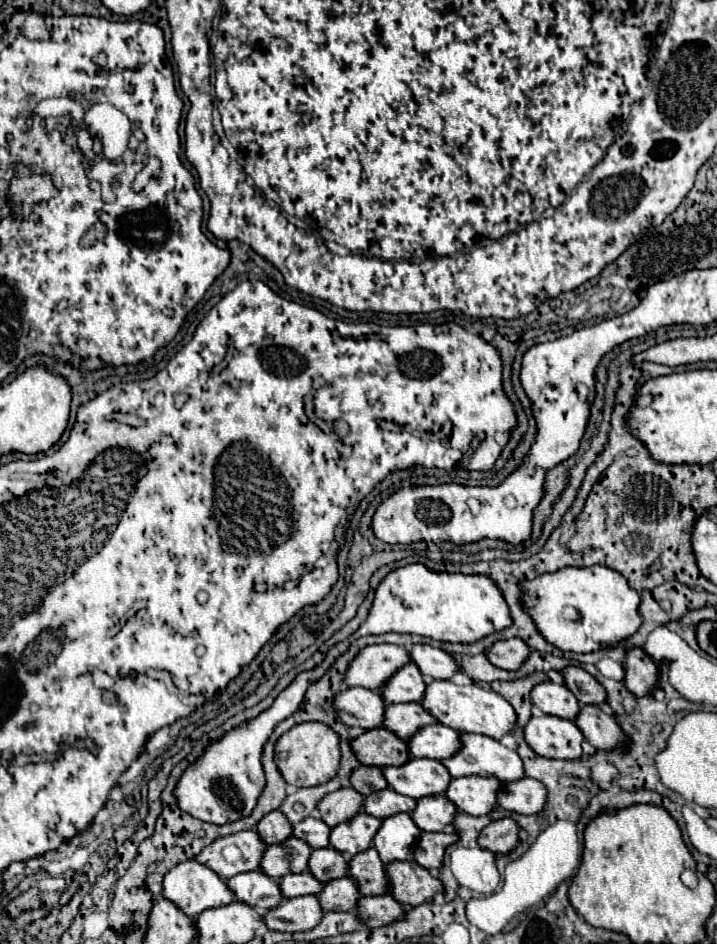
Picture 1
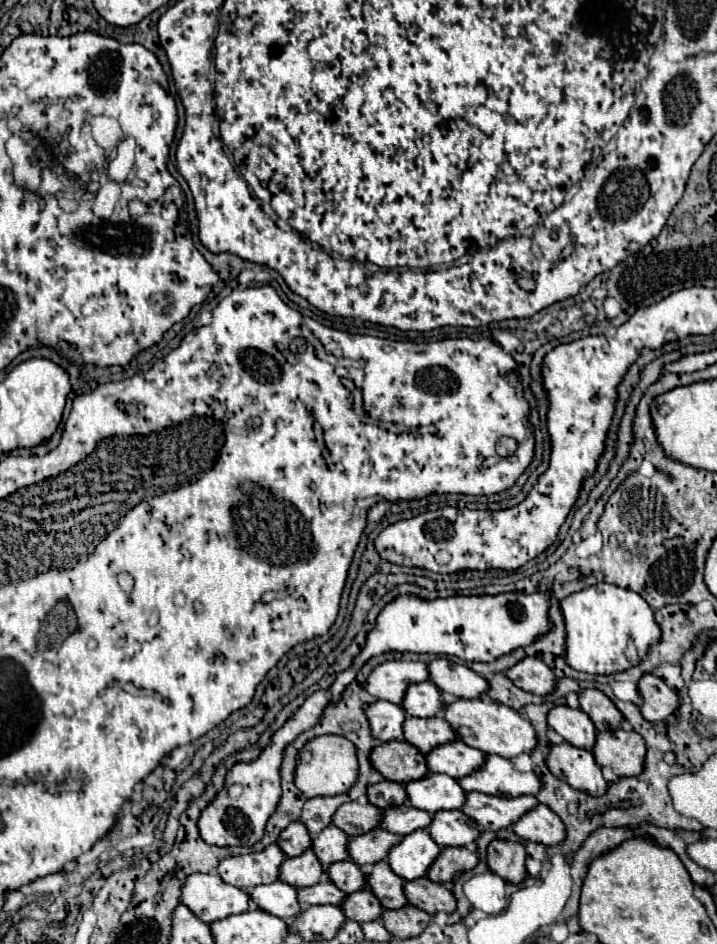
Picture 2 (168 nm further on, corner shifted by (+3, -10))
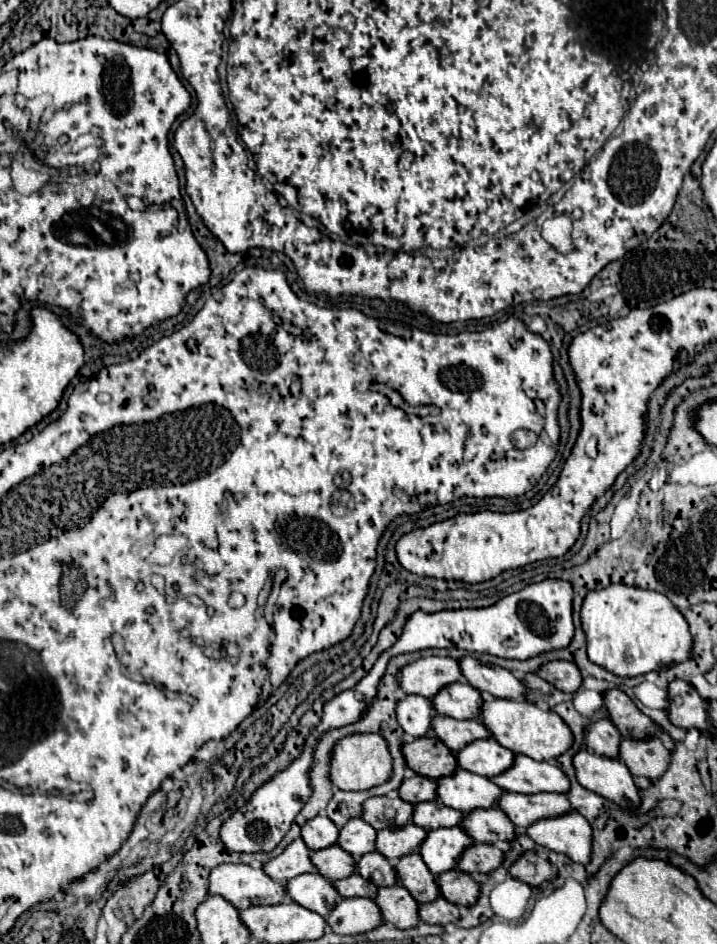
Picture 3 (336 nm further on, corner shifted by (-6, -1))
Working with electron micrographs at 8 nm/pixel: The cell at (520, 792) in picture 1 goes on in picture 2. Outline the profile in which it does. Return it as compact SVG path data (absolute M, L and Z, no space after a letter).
M538 803L528 813L524 813L512 825L512 829L518 837L534 843L544 843L544 845L556 845L566 835L562 819L542 803Z

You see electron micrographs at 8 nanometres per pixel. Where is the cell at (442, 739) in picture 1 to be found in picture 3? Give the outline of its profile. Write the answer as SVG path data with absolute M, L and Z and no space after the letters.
M493 738L475 740L455 756L459 768L487 778L499 776L499 772L505 772L515 762L515 754L509 748L503 748Z

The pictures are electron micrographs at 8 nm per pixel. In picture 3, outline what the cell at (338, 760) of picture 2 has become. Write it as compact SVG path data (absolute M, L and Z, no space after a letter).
M357 734L347 736L337 742L331 760L331 782L339 790L369 790L373 786L385 784L391 778L393 760L387 748L387 740L379 734Z

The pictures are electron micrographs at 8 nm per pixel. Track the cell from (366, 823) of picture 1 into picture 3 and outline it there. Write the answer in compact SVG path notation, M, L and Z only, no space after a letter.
M407 824L401 828L385 828L377 834L377 850L387 860L397 860L411 852L417 852L419 844L423 844L423 836L427 836L427 830L415 824Z

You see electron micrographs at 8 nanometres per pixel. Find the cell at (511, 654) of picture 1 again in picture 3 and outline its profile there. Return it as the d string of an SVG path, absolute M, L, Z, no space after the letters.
M565 660L549 662L549 664L541 666L537 674L563 692L577 692L583 682L583 676L581 676L577 664L571 664Z

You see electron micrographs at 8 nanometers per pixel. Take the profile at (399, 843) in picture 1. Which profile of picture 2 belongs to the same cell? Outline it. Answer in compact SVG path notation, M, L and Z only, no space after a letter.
M416 829L414 833L404 835L402 841L390 849L388 865L404 881L412 881L426 875L438 853L440 847L430 839L430 835L424 829Z

